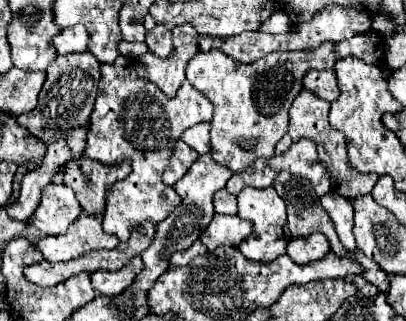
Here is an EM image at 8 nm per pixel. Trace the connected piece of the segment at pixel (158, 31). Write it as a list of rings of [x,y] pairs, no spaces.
[[[156,26],[146,34],[146,44],[154,54],[166,58],[166,54],[172,52],[172,34],[166,26]]]

